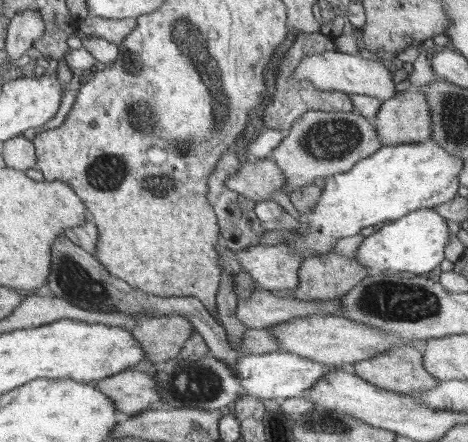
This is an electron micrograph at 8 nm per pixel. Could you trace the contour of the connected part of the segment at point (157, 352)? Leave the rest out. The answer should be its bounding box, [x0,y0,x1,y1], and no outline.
[130,314,193,366]

